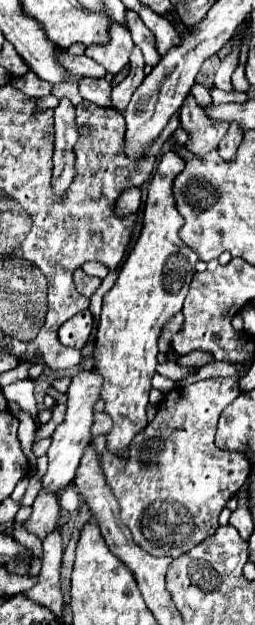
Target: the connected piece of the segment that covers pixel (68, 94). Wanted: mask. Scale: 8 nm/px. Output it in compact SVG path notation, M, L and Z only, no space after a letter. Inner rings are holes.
M70 74L68 83L63 82L53 85L51 94L58 99L68 98L74 106L77 106L83 101L78 88L78 83L81 78L82 77L79 77L79 75Z

